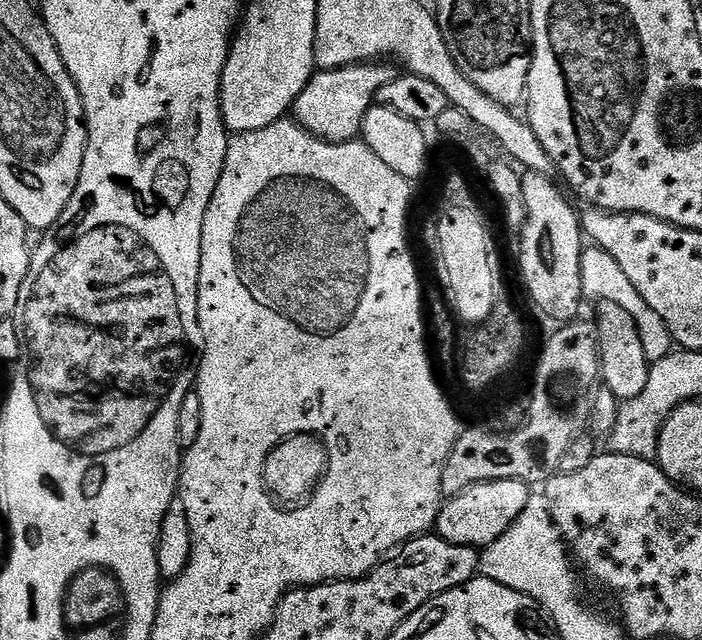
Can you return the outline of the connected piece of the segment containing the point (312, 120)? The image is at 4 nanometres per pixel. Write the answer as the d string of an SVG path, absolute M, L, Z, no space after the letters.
M369 62L351 64L349 68L335 68L329 72L317 71L302 94L298 94L291 115L311 136L320 140L344 144L348 140L357 139L364 116L373 107L378 90L382 90L382 86L386 86L386 82L393 78L393 69L388 69L384 64L387 63Z

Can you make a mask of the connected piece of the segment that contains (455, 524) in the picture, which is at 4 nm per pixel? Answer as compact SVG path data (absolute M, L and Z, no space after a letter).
M491 480L470 486L462 494L449 496L440 505L436 519L435 535L458 546L470 546L477 550L490 547L502 534L510 530L515 520L521 519L528 508L529 485L521 480Z

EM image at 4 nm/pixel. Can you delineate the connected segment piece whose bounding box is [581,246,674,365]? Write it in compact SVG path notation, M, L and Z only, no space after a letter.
M595 246L583 249L581 280L584 296L589 301L592 299L600 304L620 306L622 310L626 310L626 314L630 314L630 318L634 318L634 326L638 326L638 338L642 338L642 350L646 352L649 365L657 364L658 361L674 351L672 335L670 330L666 330L666 324L662 322L662 318L658 318L658 314L654 314L654 310L650 310L650 306L646 306L646 298L642 298L642 294L638 294L638 290L634 290L634 285L631 284L630 278L626 278L622 266L618 266L618 262L614 262L614 258L610 258L610 254L606 254L606 250Z

